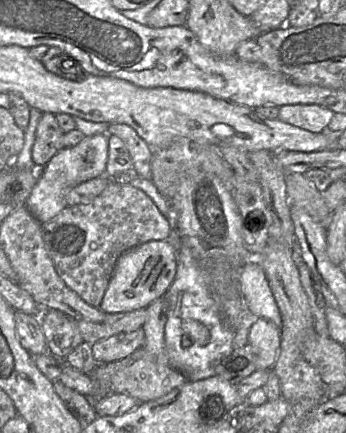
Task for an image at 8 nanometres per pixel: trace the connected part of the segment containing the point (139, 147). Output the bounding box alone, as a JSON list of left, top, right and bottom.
[106,124,154,179]

